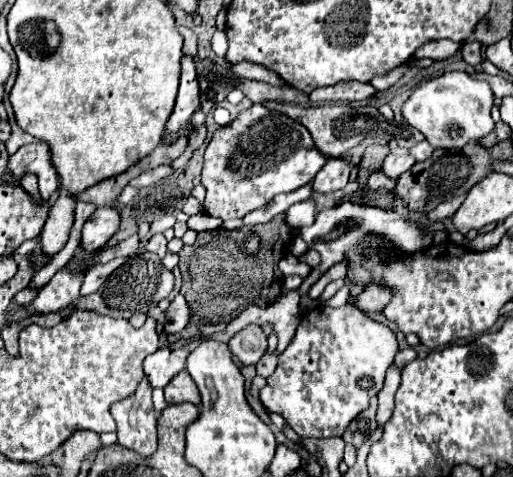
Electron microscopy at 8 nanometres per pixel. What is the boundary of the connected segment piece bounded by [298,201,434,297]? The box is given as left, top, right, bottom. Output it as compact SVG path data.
M342 201L332 209L324 209L318 213L316 221L310 227L302 227L302 239L308 243L308 247L316 249L322 257L320 265L316 267L314 275L308 275L308 279L298 287L298 293L302 297L308 295L308 291L312 289L312 285L336 263L340 263L344 259L344 253L354 247L362 235L366 233L376 233L386 237L390 243L394 243L400 251L420 251L420 247L430 247L434 233L426 233L422 223L416 223L412 219L406 217L398 217L398 213L394 211L386 211L380 207L370 207L370 205L356 205L350 201Z

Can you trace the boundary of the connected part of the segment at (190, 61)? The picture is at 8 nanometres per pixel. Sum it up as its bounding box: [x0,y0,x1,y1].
[166,55,200,135]

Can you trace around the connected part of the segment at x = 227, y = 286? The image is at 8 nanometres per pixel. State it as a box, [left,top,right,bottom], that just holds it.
[180,215,292,339]

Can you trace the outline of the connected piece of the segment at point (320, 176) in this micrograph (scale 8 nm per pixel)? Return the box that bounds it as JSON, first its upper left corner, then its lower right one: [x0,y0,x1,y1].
[312,157,352,193]

